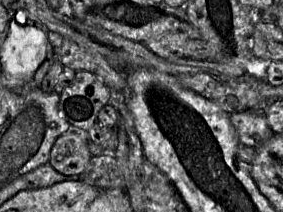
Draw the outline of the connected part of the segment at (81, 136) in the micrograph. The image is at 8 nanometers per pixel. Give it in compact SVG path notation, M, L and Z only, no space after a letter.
M70 126L55 141L49 157L50 165L66 176L79 176L88 166L92 155L88 146L88 132Z

